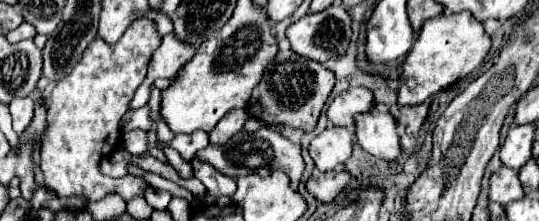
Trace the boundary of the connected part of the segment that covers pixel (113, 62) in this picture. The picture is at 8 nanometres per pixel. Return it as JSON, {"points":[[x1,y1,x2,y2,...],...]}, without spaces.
{"points":[[145,16,131,24,129,30,115,44,107,44,103,38,95,38,71,74,61,78,49,98,49,130,41,148,41,172,49,190,61,196,85,196,99,200,107,192,117,192,123,200,143,196,145,182,137,176,109,178,99,172,99,160,103,158,103,144,107,136,121,136,115,126,109,134,107,124,119,124,123,116,123,104,129,102,133,92,145,80,147,62,161,44,155,22]]}

